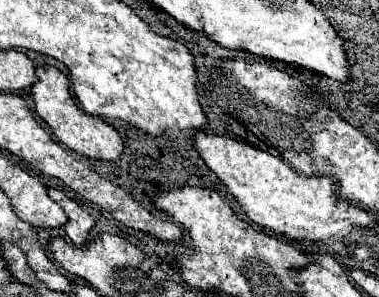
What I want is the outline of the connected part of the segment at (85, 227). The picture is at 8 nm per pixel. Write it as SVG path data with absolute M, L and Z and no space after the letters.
M63 197L59 201L59 205L63 207L63 211L69 215L69 223L65 225L65 233L67 237L75 243L75 245L83 245L95 225L95 219L85 211L81 209L73 199L69 197Z

